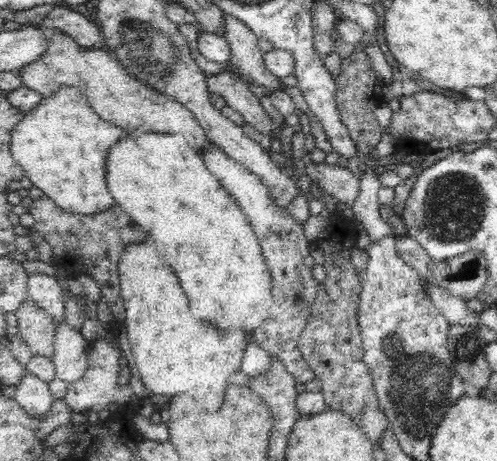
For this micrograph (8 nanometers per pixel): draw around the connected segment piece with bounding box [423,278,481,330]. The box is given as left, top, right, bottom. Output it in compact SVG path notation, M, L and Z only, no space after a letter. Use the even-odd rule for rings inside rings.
M426 278L423 280L427 284L427 292L430 293L431 300L435 302L437 310L447 319L448 323L469 326L478 330L481 316L476 312L470 312L466 301L448 293L442 287L430 285L430 281Z

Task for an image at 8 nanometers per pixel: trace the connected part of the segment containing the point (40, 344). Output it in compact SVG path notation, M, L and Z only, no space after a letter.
M27 299L16 311L18 317L17 328L20 337L30 347L33 356L45 356L52 359L54 344L57 336L54 318L38 307L34 307L32 300Z

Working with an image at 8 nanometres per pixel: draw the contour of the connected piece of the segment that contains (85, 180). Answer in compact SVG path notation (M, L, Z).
M73 86L61 87L54 95L22 116L12 128L10 152L25 175L63 210L78 215L104 212L114 204L106 186L106 156L126 133L102 120L90 101Z

